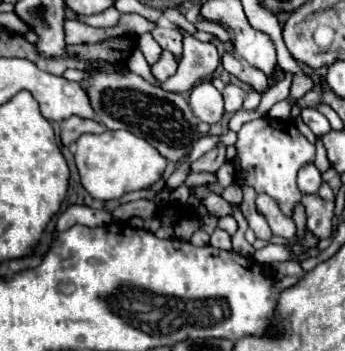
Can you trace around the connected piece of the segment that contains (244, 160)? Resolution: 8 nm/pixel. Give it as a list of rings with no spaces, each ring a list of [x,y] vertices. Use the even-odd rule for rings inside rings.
[[[260,117],[244,123],[238,131],[236,157],[230,163],[236,177],[240,177],[244,183],[250,183],[258,195],[270,195],[278,203],[280,211],[286,217],[292,217],[294,207],[302,197],[296,185],[296,175],[304,165],[314,163],[314,145],[296,129],[296,125],[284,125],[282,121]]]

